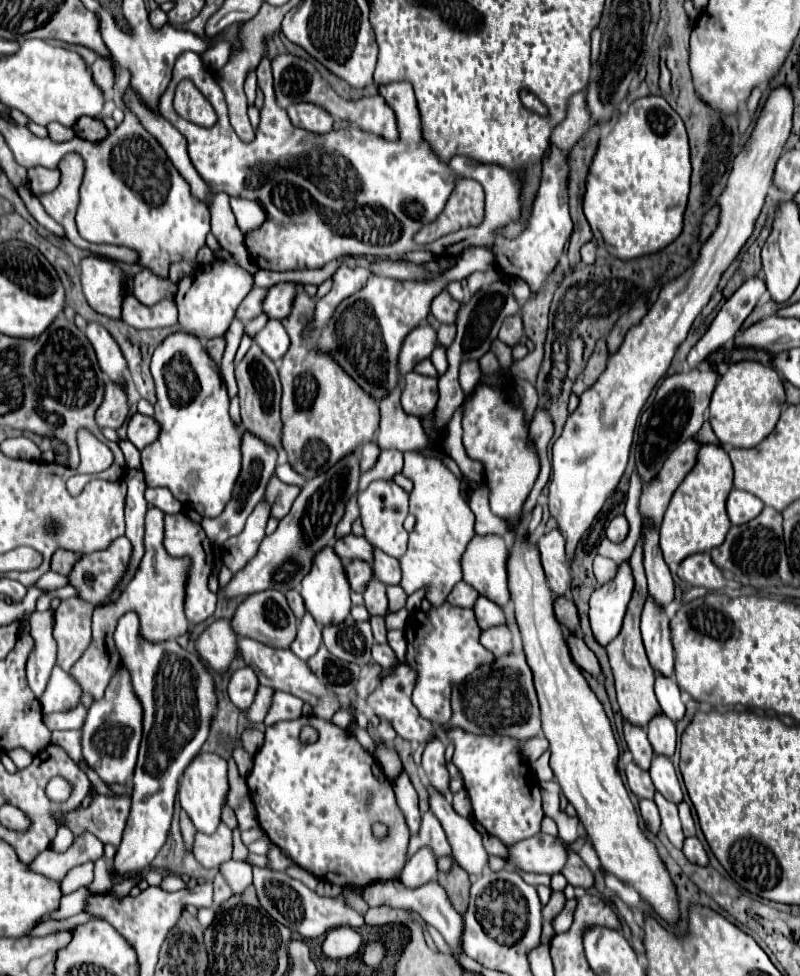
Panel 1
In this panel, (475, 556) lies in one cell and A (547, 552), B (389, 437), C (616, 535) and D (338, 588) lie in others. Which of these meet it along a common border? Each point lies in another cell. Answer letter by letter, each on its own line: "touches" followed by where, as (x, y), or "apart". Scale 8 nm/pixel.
A: apart
B: apart
C: apart
D: apart

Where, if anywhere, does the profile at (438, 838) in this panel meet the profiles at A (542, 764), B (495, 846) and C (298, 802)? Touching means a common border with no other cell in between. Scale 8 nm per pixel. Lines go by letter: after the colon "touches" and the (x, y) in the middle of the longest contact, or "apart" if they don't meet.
A: apart
B: apart
C: touches (407, 847)

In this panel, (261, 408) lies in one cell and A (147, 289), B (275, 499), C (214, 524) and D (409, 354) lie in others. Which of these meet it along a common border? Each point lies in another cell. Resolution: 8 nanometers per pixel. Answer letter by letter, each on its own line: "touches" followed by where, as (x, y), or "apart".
A: apart
B: apart
C: touches (261, 438)
D: apart

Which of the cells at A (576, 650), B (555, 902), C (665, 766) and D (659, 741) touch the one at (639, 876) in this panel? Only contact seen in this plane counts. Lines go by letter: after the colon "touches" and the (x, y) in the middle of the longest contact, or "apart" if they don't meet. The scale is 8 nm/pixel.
A: touches (570, 653)
B: apart
C: apart
D: apart

